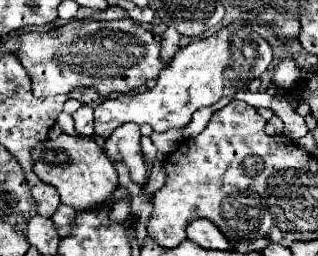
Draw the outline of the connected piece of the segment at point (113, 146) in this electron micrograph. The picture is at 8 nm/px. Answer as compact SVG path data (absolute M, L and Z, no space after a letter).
M124 124L106 140L104 152L110 160L124 160L130 168L130 178L134 184L146 184L146 164L140 158L140 126Z

